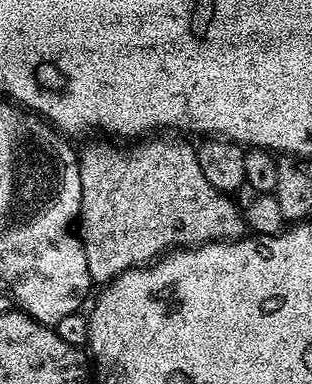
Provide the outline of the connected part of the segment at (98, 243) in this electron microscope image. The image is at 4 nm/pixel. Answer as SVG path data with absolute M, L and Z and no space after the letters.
M154 136L139 141L131 150L101 150L90 146L81 151L78 167L82 185L82 210L76 233L82 241L84 260L88 260L91 283L111 282L125 270L145 266L175 248L193 248L205 242L229 242L247 233L245 217L231 195L222 194L200 172L198 151L186 142L169 142L169 137Z

